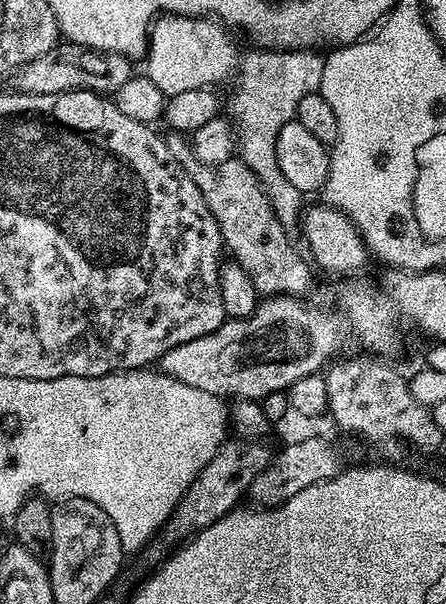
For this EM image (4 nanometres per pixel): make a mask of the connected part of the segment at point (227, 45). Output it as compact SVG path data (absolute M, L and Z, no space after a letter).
M160 16L149 30L145 76L153 79L164 95L218 86L218 81L225 80L235 65L235 49L231 46L230 35L218 20L210 16Z

